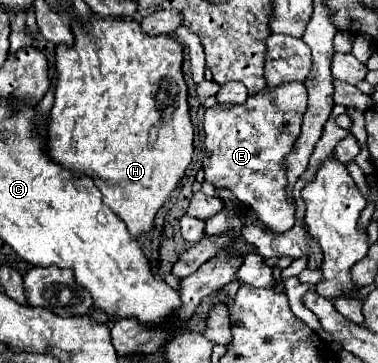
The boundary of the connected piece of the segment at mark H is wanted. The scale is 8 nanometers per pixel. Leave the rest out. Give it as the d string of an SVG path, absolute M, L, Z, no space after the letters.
M96 16L92 24L84 26L72 26L72 32L76 36L74 46L64 46L60 44L56 48L56 92L54 92L54 106L50 110L50 122L48 122L48 138L46 138L46 156L54 158L56 164L68 164L68 170L80 172L84 176L90 176L94 184L100 188L104 196L104 204L114 210L114 214L124 220L126 228L130 230L132 238L138 238L152 230L154 226L154 216L156 212L164 206L164 202L170 198L170 194L178 188L180 178L184 176L186 168L192 162L194 154L194 126L190 120L190 110L188 110L188 88L182 76L182 44L176 38L168 36L148 36L142 32L140 22L132 18L102 18Z

